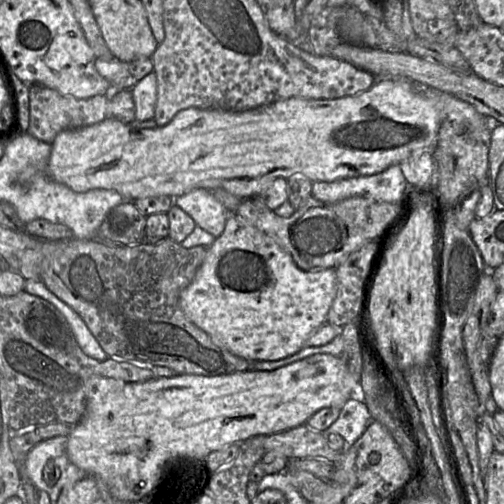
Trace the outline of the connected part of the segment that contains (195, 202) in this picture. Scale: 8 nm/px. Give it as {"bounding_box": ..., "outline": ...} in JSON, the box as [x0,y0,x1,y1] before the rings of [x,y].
{"bounding_box":[174,189,229,238],"outline":[[[194,189],[175,197],[174,204],[191,216],[198,227],[216,238],[223,233],[229,213],[210,190]]]}

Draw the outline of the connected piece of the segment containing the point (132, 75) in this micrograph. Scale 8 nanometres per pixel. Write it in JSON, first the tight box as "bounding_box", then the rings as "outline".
{"bounding_box":[95,58,154,89],"outline":[[[116,58],[110,61],[97,59],[95,66],[114,89],[132,89],[142,78],[154,71],[151,58],[134,62],[124,62]]]}

